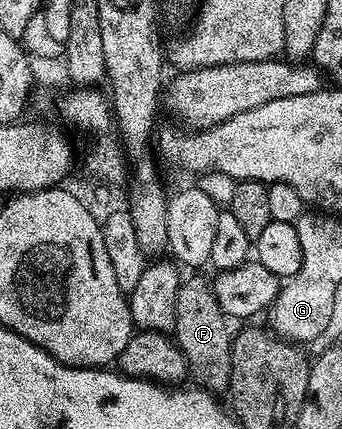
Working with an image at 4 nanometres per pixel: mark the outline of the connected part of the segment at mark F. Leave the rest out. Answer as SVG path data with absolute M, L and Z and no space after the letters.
M186 277L179 288L179 296L175 300L175 328L172 337L183 352L189 365L188 377L194 378L201 388L213 386L228 387L231 376L231 360L233 344L231 341L230 319L226 318L219 300L215 300L213 283L207 277Z

